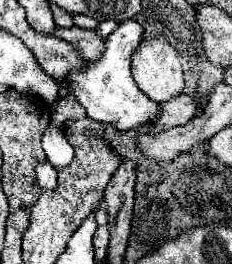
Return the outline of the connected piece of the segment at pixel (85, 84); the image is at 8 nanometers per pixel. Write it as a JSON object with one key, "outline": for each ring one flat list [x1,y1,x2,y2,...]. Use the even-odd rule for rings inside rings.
{"outline":[[127,19,117,25,117,29,105,39,103,55,89,65,75,69,65,79,65,89,71,93,87,111,87,115,99,123,107,123,115,129,141,127,157,117,159,105,151,101,133,81,131,75,131,55,139,47,143,37,143,27,135,19]]}

